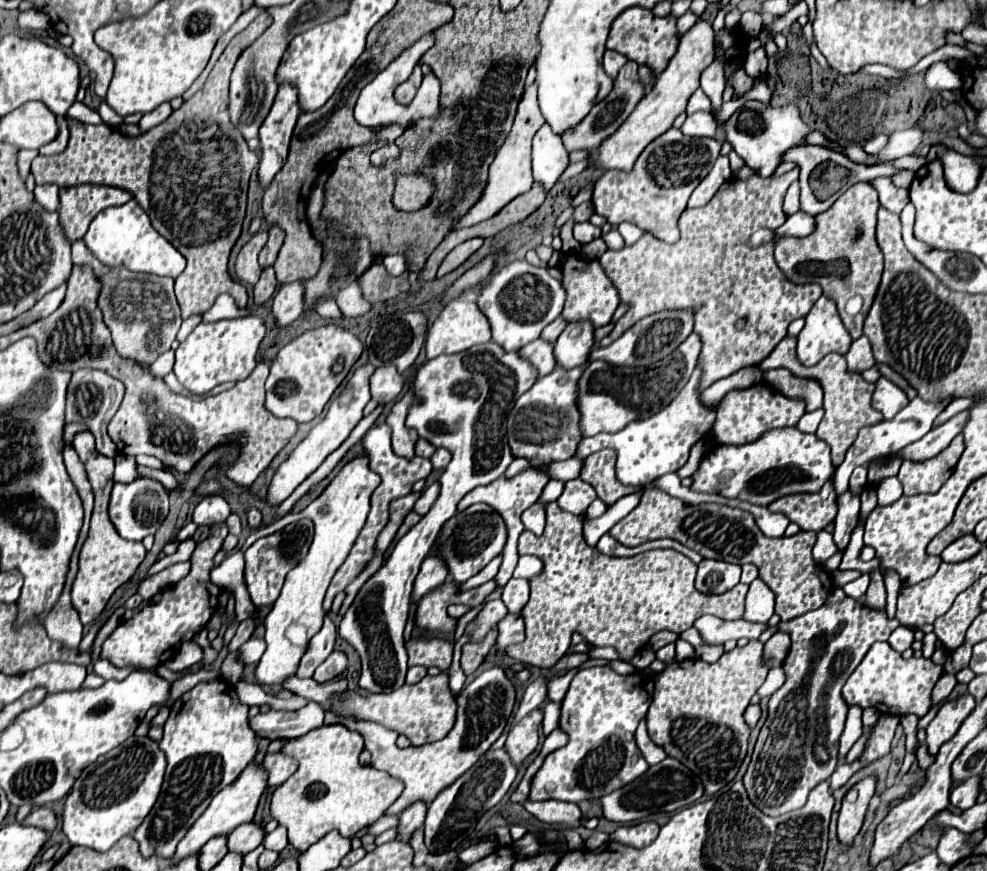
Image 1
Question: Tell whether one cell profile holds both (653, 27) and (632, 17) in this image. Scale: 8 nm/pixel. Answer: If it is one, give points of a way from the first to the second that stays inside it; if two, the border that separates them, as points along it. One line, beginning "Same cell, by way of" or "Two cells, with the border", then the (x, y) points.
Same cell, by way of (642, 24)

